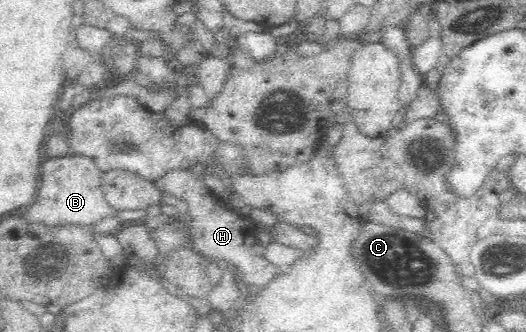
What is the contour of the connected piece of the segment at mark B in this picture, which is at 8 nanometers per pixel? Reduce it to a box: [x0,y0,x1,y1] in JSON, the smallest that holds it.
[24,155,119,226]

